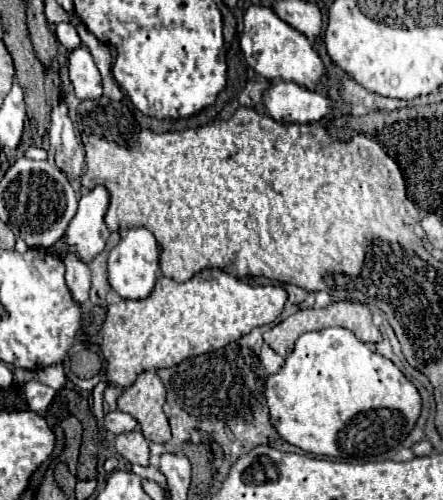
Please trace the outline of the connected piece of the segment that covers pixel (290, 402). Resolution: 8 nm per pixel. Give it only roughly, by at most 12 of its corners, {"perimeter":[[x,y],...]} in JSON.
{"perimeter":[[349,329],[303,333],[265,397],[285,441],[399,447],[417,387]]}

